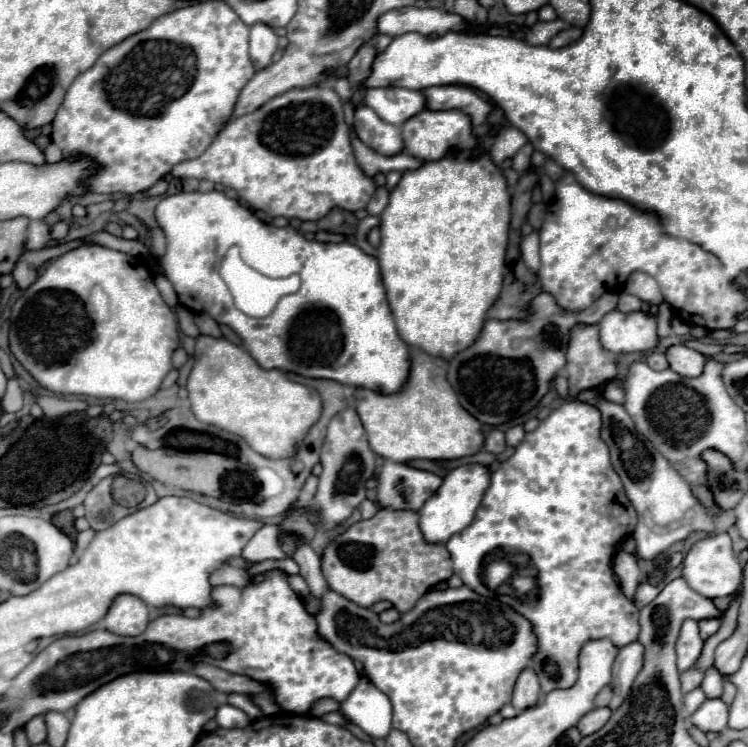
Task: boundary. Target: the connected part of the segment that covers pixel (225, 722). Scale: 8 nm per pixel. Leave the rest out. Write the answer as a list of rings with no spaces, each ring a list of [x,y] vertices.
[[[223,704],[223,706],[217,708],[215,722],[221,728],[245,728],[245,726],[249,726],[251,720],[243,710],[239,710],[239,708],[231,706],[231,704]]]

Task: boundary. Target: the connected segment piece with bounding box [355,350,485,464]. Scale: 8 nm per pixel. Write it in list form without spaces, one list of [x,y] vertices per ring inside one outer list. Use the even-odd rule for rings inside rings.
[[[413,350],[411,356],[411,376],[409,382],[393,396],[383,396],[369,390],[357,390],[357,396],[363,400],[355,400],[355,410],[365,426],[369,446],[375,454],[379,454],[387,462],[411,462],[419,458],[427,460],[455,460],[463,456],[473,456],[483,448],[485,436],[481,430],[481,422],[473,418],[461,404],[457,402],[457,394],[453,394],[453,388],[447,382],[447,362],[441,358],[433,358],[421,350]]]

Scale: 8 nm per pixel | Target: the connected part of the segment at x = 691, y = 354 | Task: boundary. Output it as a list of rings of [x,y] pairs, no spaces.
[[[669,346],[667,352],[667,362],[669,362],[669,368],[675,370],[677,374],[681,376],[687,376],[687,378],[695,378],[703,372],[703,366],[707,362],[707,358],[687,346]]]

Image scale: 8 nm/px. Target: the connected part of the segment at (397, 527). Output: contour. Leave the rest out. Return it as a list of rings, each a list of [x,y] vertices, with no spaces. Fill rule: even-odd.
[[[381,508],[371,520],[361,520],[337,536],[325,548],[321,568],[329,586],[357,606],[371,608],[379,600],[389,600],[401,614],[409,612],[429,588],[449,580],[453,574],[447,548],[423,540],[417,512],[387,508]]]

